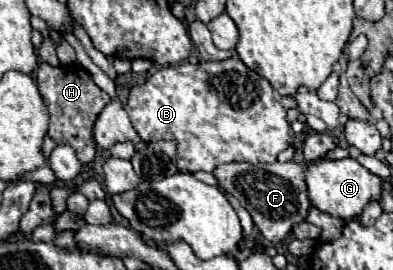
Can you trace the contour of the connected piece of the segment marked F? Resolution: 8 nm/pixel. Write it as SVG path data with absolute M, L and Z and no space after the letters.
M276 161L276 163L258 163L258 165L224 163L224 165L218 165L212 173L218 179L218 185L222 187L222 191L228 195L234 195L242 203L242 207L250 211L258 231L272 243L282 241L290 233L292 225L304 221L310 209L302 163L296 163L296 161L288 161L288 163Z

